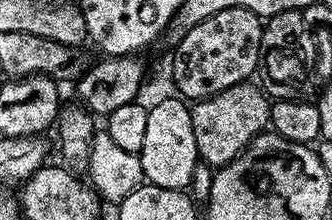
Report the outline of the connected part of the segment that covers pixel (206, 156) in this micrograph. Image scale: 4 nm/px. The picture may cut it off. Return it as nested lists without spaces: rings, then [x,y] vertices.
[[[252,81],[240,82],[231,88],[223,88],[223,92],[215,96],[192,103],[191,128],[195,128],[197,156],[212,168],[223,167],[235,160],[251,144],[251,140],[266,133],[270,125],[271,99],[260,85],[253,85]]]

